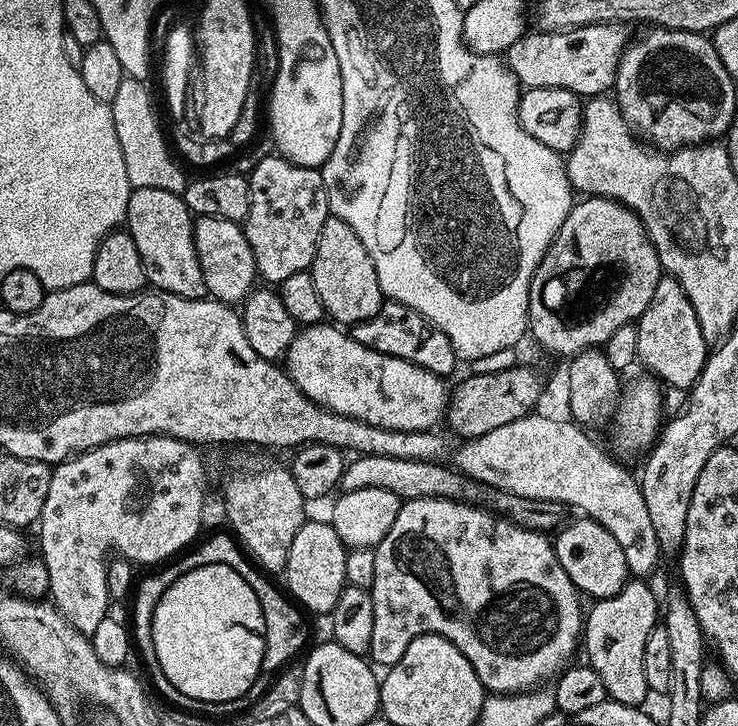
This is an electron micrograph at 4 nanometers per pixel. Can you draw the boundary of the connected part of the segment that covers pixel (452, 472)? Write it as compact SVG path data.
M357 455L349 459L344 466L344 473L340 479L339 491L341 493L353 492L354 490L366 490L367 488L381 488L390 490L401 501L413 500L414 498L446 498L458 500L468 498L475 488L477 481L469 480L455 467L443 468L443 463L435 460L407 460L406 458L390 458L389 456L362 456Z

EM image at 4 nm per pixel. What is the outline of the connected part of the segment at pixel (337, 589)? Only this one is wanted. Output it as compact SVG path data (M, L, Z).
M305 519L298 534L294 534L294 542L290 542L290 554L286 558L286 566L282 573L282 579L288 583L287 591L291 599L309 613L312 611L331 614L346 587L347 557L348 552L342 538L338 538L334 526L327 519Z

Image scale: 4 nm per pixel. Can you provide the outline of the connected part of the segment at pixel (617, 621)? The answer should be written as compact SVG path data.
M644 578L629 579L627 584L623 584L620 589L610 598L597 600L587 609L582 629L582 652L585 652L586 663L602 678L602 686L606 686L608 691L607 699L617 700L620 704L625 704L631 708L643 705L644 699L650 696L646 686L646 674L642 666L642 650L646 646L646 638L650 630L658 626L658 600L652 593L649 581Z

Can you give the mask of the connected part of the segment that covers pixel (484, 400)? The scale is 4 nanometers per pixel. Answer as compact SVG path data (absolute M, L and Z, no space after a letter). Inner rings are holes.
M517 366L498 370L498 374L469 374L451 393L446 413L449 424L460 438L475 438L506 426L518 418L529 415L544 392L544 380L532 368Z

